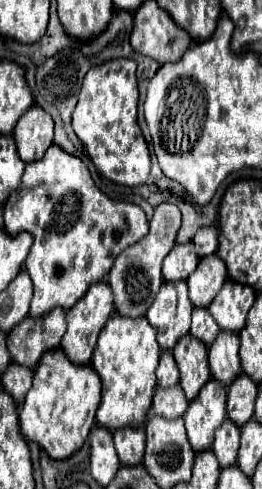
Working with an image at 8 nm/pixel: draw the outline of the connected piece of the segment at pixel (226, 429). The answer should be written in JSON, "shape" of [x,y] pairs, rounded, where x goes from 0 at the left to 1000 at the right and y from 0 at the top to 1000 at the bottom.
{"shape":[[[859,859],[851,871],[821,883],[813,924],[821,924],[844,957],[889,953],[889,949],[905,945],[905,924],[912,924],[912,875],[905,875],[882,859]]]}

